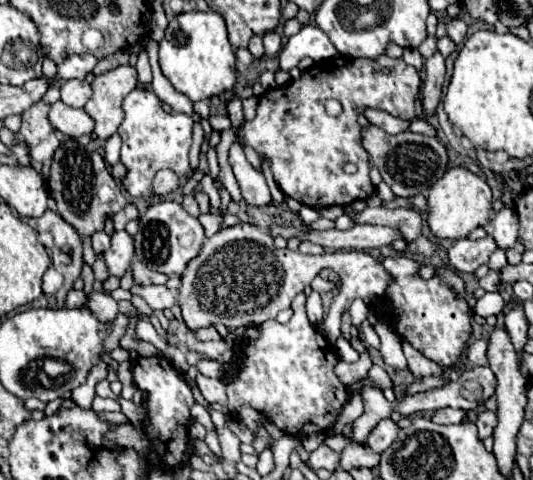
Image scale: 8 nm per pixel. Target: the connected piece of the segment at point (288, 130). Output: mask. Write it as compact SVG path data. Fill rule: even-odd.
M337 56L303 70L299 78L285 86L265 90L259 96L257 116L243 126L243 136L249 146L271 160L275 182L285 196L317 210L349 206L355 200L367 200L375 194L375 186L369 178L369 154L363 148L357 118L367 108L377 108L405 120L413 120L419 90L419 72L405 64L403 58L381 56L381 60L355 60ZM383 68L389 68L391 72L383 74ZM329 98L341 102L343 110L339 116L327 114L325 102ZM347 162L355 164L357 172L343 172Z

